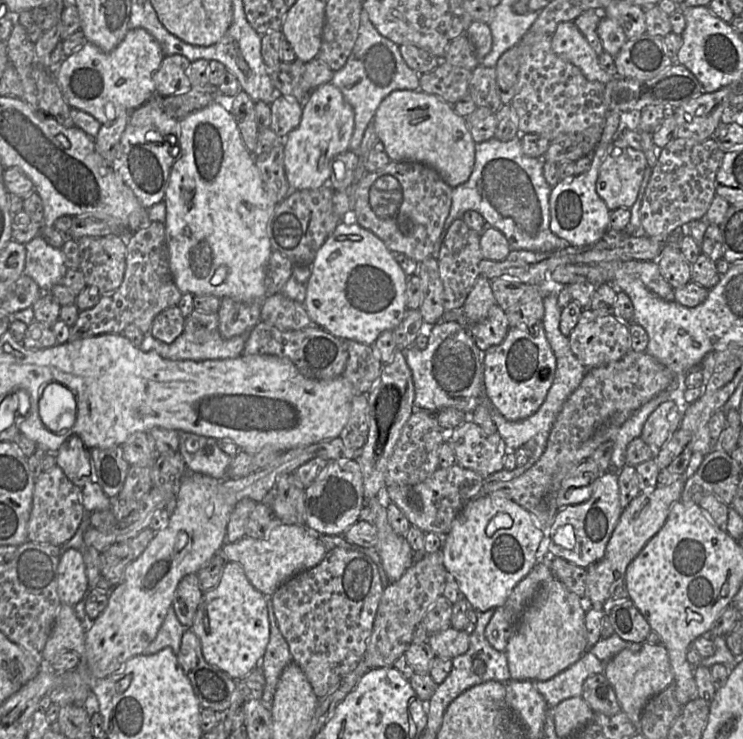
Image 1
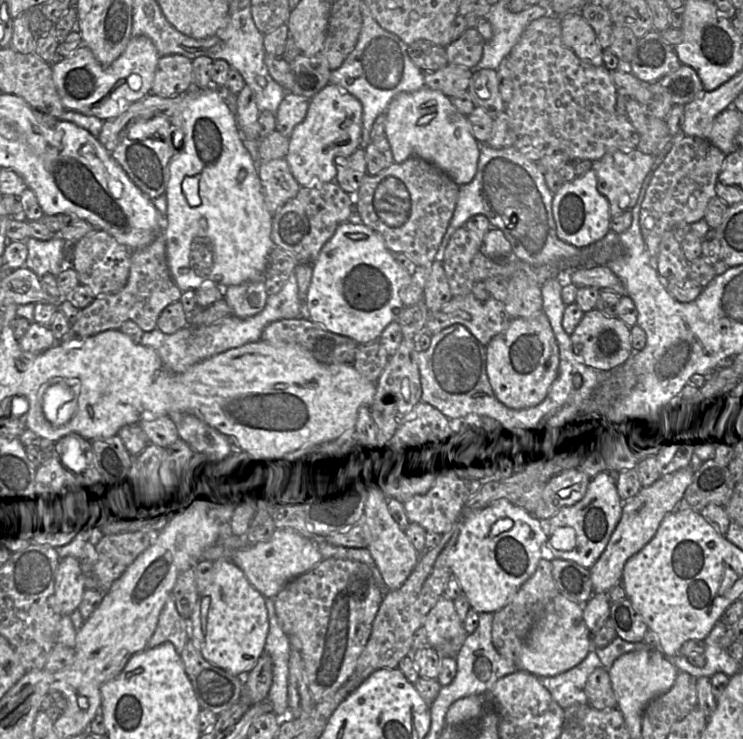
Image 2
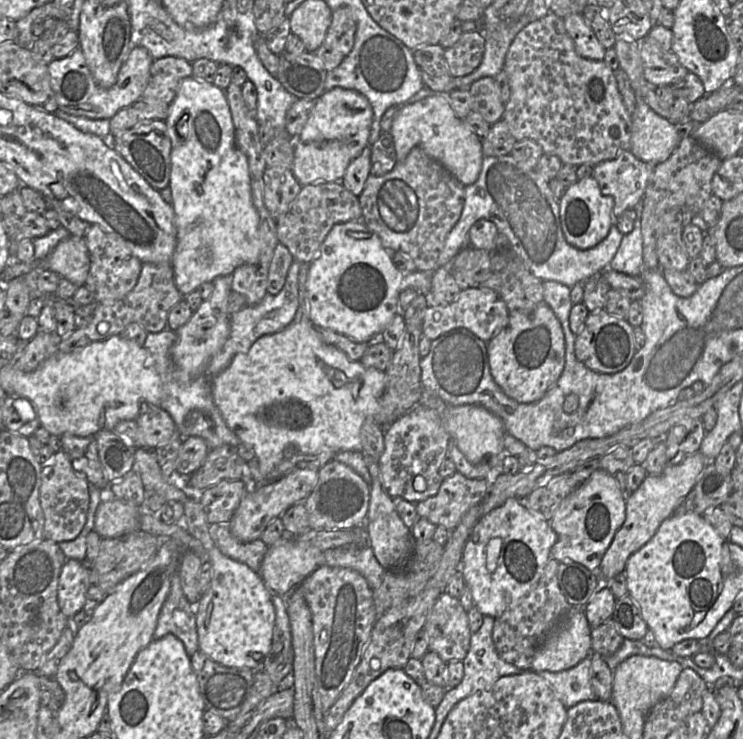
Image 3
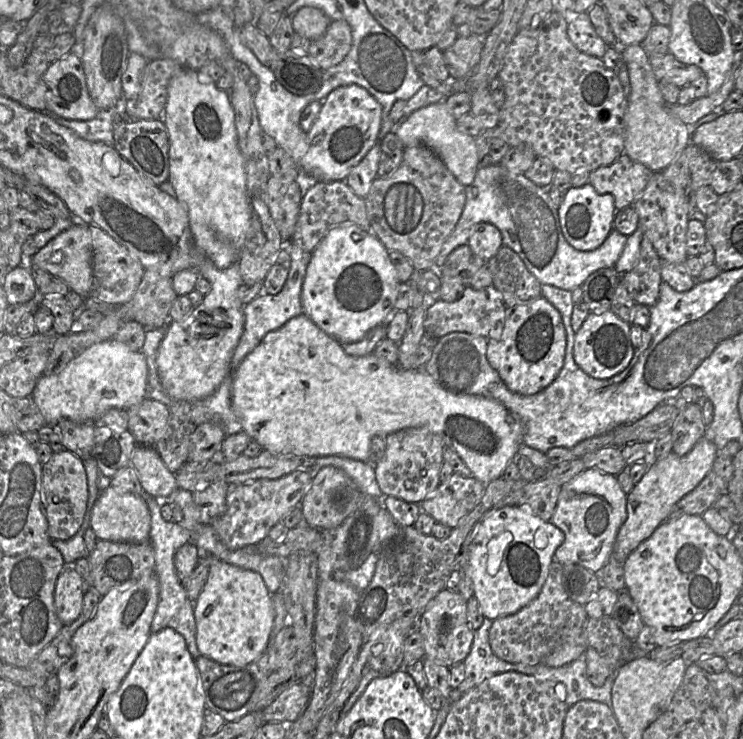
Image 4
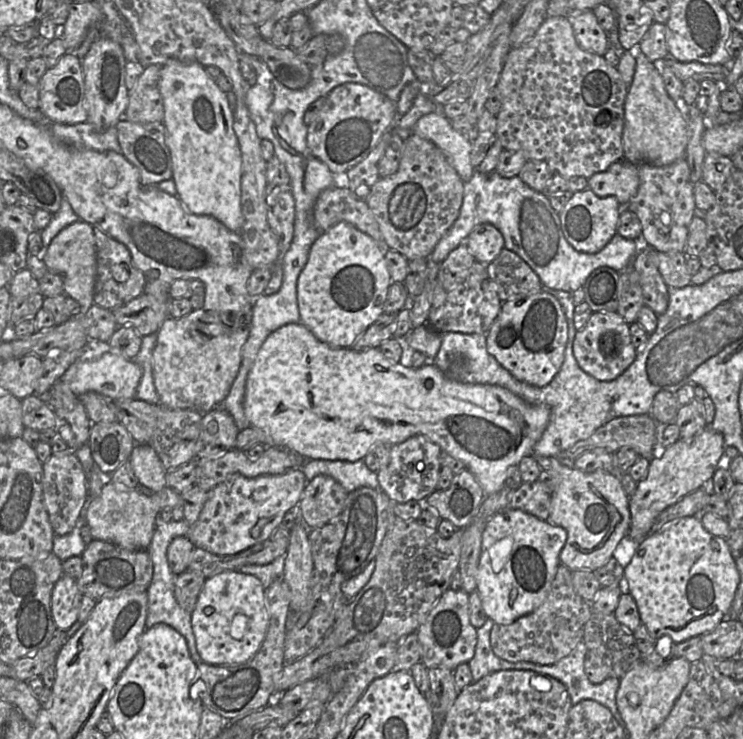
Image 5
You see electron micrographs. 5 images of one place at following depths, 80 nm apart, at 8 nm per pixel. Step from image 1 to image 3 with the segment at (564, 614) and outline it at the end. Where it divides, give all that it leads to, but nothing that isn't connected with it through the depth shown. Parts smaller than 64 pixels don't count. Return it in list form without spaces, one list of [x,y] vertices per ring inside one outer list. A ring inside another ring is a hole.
[[[572,607],[536,651],[531,670],[560,672],[578,665],[592,652],[591,629],[584,608]]]

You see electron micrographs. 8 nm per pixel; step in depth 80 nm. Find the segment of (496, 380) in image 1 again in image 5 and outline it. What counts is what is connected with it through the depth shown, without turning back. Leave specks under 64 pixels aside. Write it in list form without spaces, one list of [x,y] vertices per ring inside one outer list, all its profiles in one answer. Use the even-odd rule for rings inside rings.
[[[545,289],[503,302],[487,335],[487,351],[514,378],[535,387],[548,385],[560,370],[568,339],[568,324],[559,301]]]

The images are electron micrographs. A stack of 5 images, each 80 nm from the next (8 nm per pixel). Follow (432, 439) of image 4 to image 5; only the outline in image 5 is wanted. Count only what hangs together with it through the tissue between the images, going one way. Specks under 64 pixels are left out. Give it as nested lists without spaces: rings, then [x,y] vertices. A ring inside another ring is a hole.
[[[415,435],[390,447],[389,464],[377,472],[382,491],[396,503],[426,501],[436,489],[442,468],[440,446],[423,435]]]

